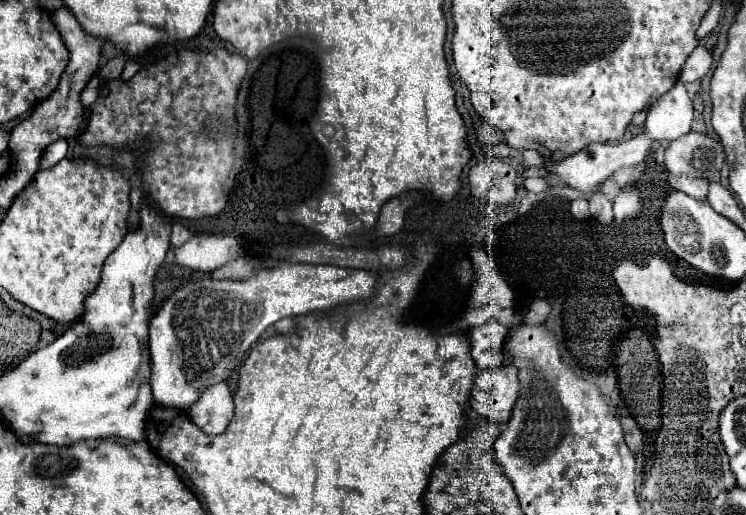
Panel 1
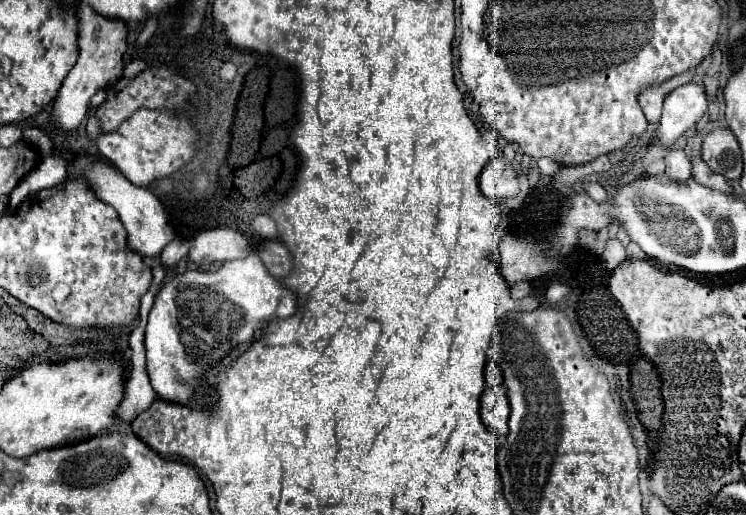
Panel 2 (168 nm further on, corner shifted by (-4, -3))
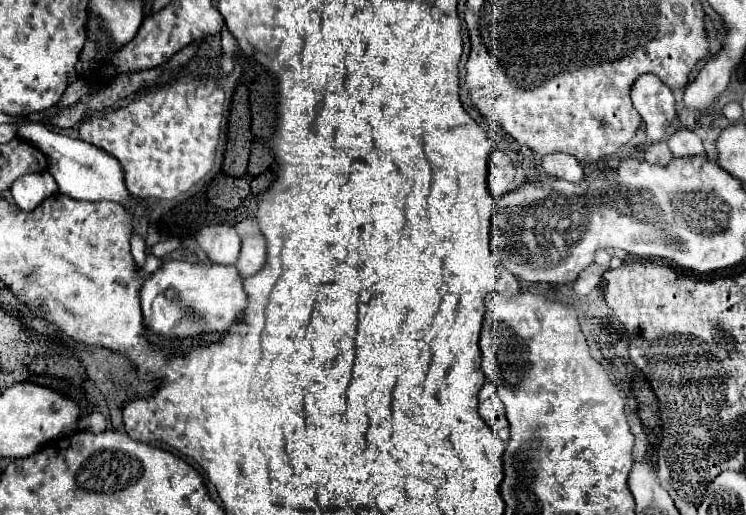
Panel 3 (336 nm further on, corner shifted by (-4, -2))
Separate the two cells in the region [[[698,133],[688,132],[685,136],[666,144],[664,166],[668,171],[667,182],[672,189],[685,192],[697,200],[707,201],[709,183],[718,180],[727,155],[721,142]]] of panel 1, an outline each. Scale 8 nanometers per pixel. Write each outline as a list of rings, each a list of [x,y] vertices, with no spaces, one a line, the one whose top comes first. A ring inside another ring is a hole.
[[[688,132],[665,146],[665,168],[674,175],[688,175],[706,181],[718,180],[727,155],[718,140]]]
[[[670,171],[667,173],[667,182],[672,189],[685,192],[697,200],[707,201],[709,181],[688,175],[674,175]]]

